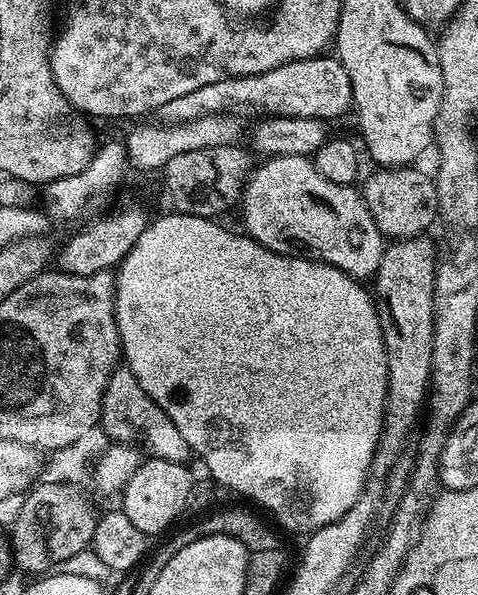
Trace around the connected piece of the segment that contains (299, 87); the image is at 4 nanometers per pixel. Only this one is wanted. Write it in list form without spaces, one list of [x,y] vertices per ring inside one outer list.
[[[320,54],[308,60],[294,60],[277,70],[256,76],[238,76],[221,82],[209,82],[190,94],[181,94],[173,102],[155,109],[153,116],[159,124],[184,124],[202,116],[244,114],[259,112],[263,116],[288,116],[289,118],[317,118],[334,122],[338,116],[352,111],[353,86],[345,66],[334,55]]]

